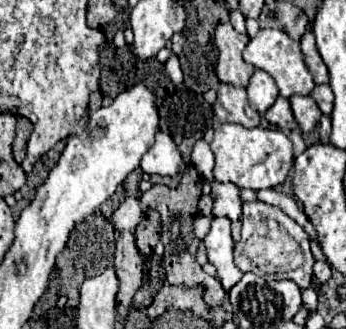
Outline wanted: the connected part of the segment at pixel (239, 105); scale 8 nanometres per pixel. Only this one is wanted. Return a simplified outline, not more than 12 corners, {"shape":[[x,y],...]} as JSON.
{"shape":[[221,83],[213,111],[221,123],[259,125],[243,87]]}

